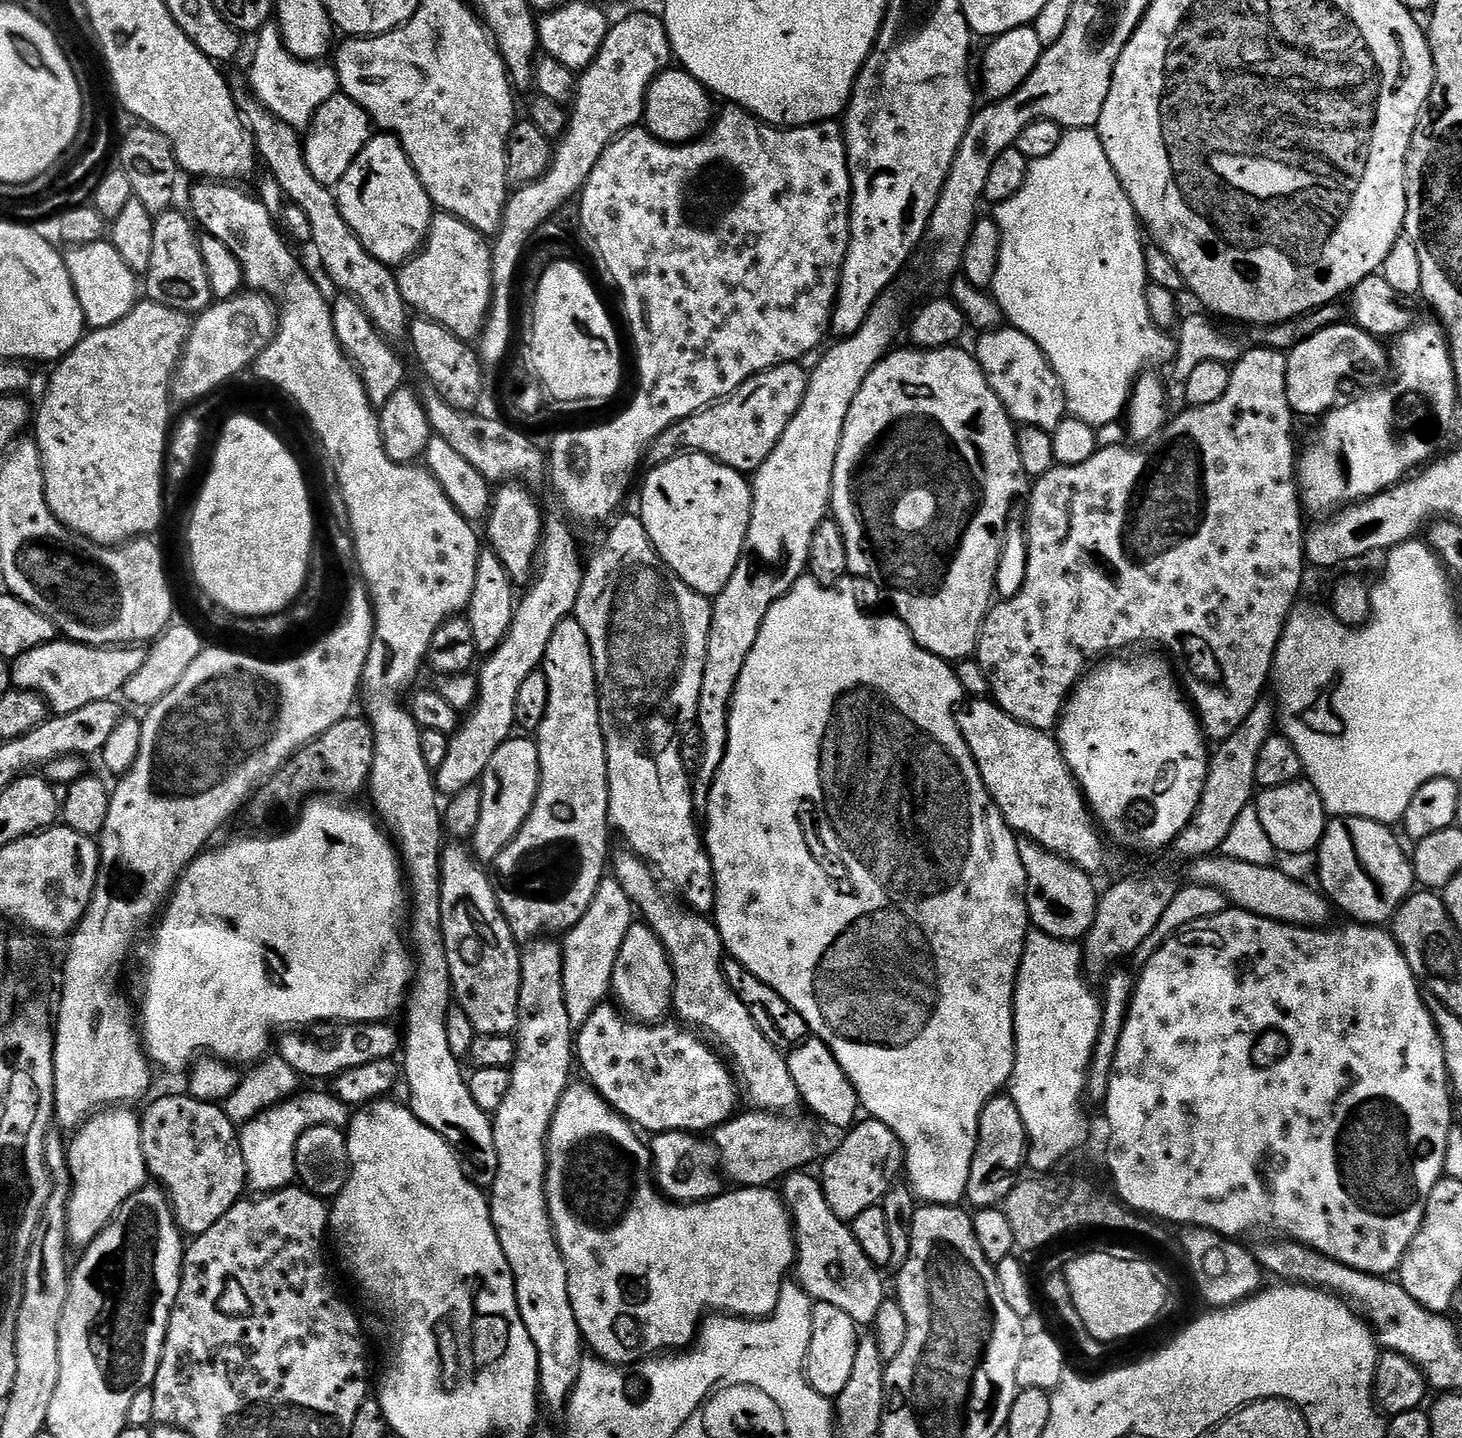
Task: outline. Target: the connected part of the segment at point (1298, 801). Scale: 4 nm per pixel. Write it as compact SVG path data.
M1301 778L1286 786L1263 789L1255 797L1254 805L1258 819L1262 822L1262 827L1277 853L1289 852L1292 856L1300 856L1303 852L1312 854L1319 849L1330 813L1326 810L1318 790L1314 790L1309 780Z

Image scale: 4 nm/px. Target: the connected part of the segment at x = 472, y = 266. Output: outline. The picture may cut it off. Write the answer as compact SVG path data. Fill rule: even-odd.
M437 211L430 222L428 239L423 248L405 264L399 265L396 272L398 290L402 290L404 303L413 313L438 322L458 334L458 338L472 342L484 331L488 320L488 307L492 305L492 249L489 241L478 230L448 212Z

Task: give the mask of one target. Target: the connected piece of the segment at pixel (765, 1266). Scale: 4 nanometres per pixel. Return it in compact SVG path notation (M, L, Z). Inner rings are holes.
M581 1082L569 1083L568 1091L564 1093L564 1097L558 1102L558 1110L554 1114L552 1119L552 1125L548 1131L548 1145L546 1146L546 1158L548 1159L548 1169L546 1170L546 1198L548 1199L548 1209L550 1210L550 1218L552 1219L552 1225L556 1231L556 1241L558 1246L562 1250L562 1258L566 1262L566 1270L568 1271L568 1289L570 1290L570 1302L574 1306L574 1318L578 1318L578 1326L580 1332L584 1336L584 1343L589 1349L592 1348L597 1357L601 1360L605 1360L608 1364L618 1364L621 1366L627 1366L629 1364L636 1364L639 1360L649 1359L657 1354L667 1353L669 1350L684 1350L689 1347L695 1341L698 1333L702 1328L702 1321L705 1319L706 1313L708 1314L727 1314L729 1316L738 1316L741 1318L767 1318L772 1315L772 1311L778 1306L778 1298L780 1297L780 1291L782 1286L786 1282L786 1276L784 1272L791 1273L796 1263L796 1238L794 1235L794 1225L792 1217L781 1197L772 1193L771 1187L766 1188L741 1188L737 1187L736 1192L731 1190L725 1191L723 1194L715 1196L713 1200L707 1202L701 1202L699 1204L682 1204L675 1200L668 1199L663 1192L656 1186L654 1179L654 1169L652 1166L652 1154L647 1143L644 1144L640 1141L641 1133L637 1131L633 1125L629 1124L619 1112L612 1109L611 1106L600 1097L599 1092L593 1090L587 1083Z

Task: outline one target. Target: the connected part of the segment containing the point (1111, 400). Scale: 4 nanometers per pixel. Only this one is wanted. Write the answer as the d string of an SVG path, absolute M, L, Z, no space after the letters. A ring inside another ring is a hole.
M1073 128L1065 131L1053 152L1046 154L1046 158L1038 158L1029 163L1026 182L1022 186L1022 190L1018 190L1018 194L1014 194L1014 198L995 205L994 212L996 212L994 213L995 222L1000 228L1002 246L998 258L998 274L994 274L994 282L990 286L991 295L1001 312L1004 313L1005 321L1011 327L1022 330L1022 334L1034 338L1034 342L1040 347L1042 354L1046 354L1054 374L1058 374L1058 378L1062 382L1062 390L1068 403L1067 415L1069 417L1080 419L1095 430L1106 426L1106 424L1119 421L1127 409L1132 387L1140 378L1143 370L1150 370L1153 369L1150 368L1152 366L1166 364L1175 354L1174 378L1178 384L1182 384L1186 378L1190 378L1191 371L1202 362L1218 361L1220 364L1230 366L1240 359L1242 347L1240 348L1239 342L1232 340L1218 330L1208 320L1210 318L1207 315L1204 315L1204 317L1200 314L1192 314L1184 322L1182 320L1179 323L1178 329L1180 328L1180 332L1178 334L1177 352L1173 340L1164 333L1167 331L1154 324L1147 296L1149 279L1146 274L1146 258L1144 257L1146 244L1145 241L1140 241L1140 232L1142 236L1140 217L1136 215L1134 206L1130 202L1122 182L1118 182L1118 174L1114 174L1114 166L1110 166L1110 158L1106 158L1106 150L1102 150L1100 135L1095 128Z

